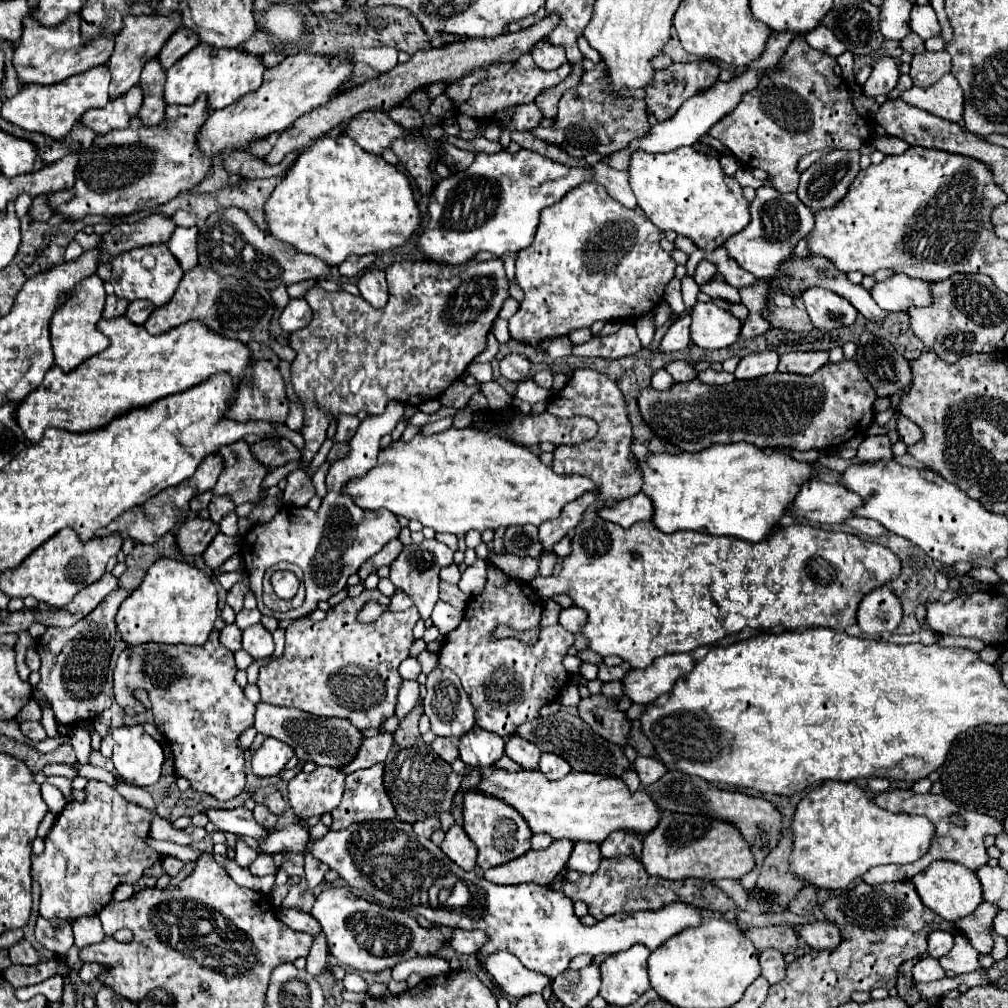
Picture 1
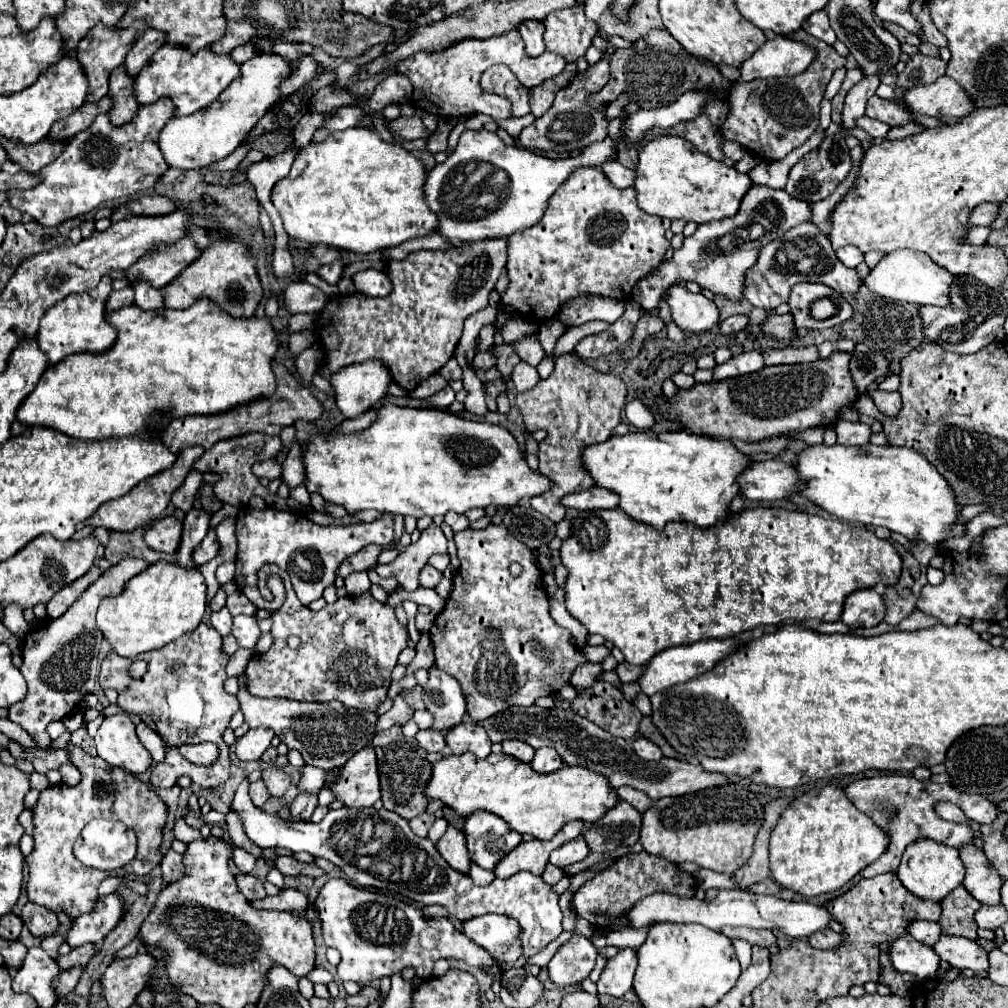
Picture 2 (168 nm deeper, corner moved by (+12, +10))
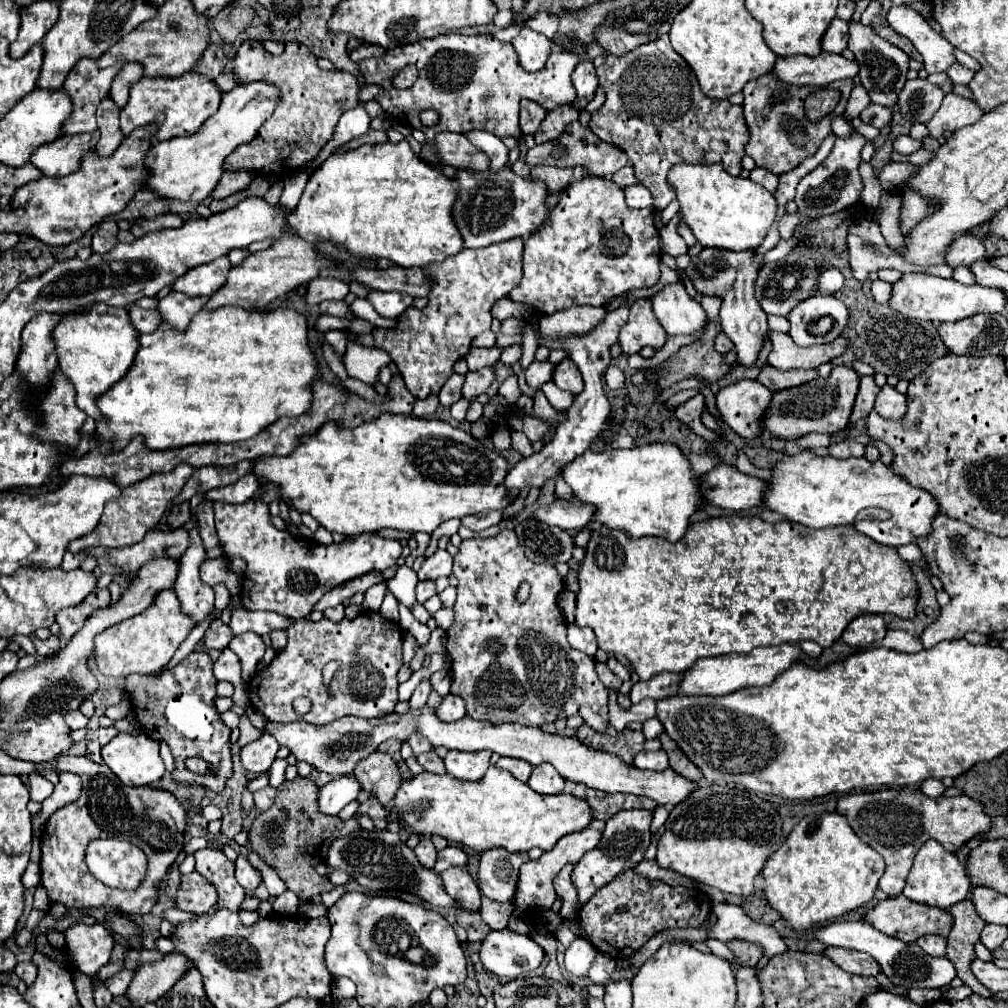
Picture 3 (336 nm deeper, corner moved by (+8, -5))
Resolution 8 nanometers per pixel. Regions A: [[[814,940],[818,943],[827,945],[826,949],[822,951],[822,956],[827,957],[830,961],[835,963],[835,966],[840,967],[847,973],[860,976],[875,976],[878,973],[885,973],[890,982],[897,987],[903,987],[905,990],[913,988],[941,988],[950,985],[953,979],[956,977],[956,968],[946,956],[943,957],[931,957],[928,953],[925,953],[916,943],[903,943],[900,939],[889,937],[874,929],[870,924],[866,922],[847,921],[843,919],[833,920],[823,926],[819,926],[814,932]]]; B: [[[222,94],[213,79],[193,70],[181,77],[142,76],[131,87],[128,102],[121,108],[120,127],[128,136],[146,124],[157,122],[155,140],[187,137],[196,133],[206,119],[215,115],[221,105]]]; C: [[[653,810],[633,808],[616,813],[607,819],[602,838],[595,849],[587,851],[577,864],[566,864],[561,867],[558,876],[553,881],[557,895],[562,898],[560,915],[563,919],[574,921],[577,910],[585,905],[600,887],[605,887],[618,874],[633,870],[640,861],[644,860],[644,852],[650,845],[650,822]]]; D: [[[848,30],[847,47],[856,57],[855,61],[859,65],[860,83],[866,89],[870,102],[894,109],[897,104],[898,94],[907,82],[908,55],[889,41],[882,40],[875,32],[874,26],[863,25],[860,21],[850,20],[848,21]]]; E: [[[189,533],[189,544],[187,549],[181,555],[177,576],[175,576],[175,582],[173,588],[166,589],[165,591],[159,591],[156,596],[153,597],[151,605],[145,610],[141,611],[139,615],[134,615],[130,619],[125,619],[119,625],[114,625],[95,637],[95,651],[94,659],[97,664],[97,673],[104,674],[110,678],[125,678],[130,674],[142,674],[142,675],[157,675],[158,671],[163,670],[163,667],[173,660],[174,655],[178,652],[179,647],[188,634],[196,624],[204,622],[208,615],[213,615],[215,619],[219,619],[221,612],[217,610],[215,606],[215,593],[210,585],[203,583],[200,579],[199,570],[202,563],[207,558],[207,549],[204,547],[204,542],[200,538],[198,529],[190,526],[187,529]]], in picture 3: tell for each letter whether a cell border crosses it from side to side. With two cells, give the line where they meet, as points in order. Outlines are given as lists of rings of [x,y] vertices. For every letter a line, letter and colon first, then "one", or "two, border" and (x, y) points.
A: two, border (828, 947), (832, 945), (866, 952), (878, 963), (881, 971)
B: one
C: two, border (575, 864), (570, 878), (575, 887), (580, 906)
D: one
E: two, border (173, 588), (181, 607), (196, 623)

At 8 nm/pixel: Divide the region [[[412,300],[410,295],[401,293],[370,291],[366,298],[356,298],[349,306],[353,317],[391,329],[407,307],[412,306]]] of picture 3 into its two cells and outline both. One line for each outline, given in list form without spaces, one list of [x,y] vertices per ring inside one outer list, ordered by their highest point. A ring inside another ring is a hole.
[[[370,291],[366,301],[386,319],[397,319],[407,307],[412,306],[413,297],[401,293]]]
[[[356,298],[349,306],[353,317],[371,322],[375,327],[391,329],[398,323],[398,318],[386,319],[385,317],[378,315],[378,312],[370,305],[369,301],[366,301],[366,298]]]

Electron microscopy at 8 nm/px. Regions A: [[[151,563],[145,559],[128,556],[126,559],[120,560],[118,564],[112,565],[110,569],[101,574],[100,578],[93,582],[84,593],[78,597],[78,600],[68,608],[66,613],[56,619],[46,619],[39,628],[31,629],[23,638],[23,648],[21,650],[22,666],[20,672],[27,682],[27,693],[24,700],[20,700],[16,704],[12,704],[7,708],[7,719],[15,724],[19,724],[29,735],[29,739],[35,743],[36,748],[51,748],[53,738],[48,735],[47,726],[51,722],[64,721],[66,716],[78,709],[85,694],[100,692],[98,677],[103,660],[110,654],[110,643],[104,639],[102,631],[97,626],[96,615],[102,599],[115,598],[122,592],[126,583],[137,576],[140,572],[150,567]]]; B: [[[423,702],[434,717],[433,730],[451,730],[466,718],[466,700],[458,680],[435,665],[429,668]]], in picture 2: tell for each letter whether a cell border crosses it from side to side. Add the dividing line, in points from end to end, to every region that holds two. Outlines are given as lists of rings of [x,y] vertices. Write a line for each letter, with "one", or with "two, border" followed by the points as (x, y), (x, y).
A: one
B: one

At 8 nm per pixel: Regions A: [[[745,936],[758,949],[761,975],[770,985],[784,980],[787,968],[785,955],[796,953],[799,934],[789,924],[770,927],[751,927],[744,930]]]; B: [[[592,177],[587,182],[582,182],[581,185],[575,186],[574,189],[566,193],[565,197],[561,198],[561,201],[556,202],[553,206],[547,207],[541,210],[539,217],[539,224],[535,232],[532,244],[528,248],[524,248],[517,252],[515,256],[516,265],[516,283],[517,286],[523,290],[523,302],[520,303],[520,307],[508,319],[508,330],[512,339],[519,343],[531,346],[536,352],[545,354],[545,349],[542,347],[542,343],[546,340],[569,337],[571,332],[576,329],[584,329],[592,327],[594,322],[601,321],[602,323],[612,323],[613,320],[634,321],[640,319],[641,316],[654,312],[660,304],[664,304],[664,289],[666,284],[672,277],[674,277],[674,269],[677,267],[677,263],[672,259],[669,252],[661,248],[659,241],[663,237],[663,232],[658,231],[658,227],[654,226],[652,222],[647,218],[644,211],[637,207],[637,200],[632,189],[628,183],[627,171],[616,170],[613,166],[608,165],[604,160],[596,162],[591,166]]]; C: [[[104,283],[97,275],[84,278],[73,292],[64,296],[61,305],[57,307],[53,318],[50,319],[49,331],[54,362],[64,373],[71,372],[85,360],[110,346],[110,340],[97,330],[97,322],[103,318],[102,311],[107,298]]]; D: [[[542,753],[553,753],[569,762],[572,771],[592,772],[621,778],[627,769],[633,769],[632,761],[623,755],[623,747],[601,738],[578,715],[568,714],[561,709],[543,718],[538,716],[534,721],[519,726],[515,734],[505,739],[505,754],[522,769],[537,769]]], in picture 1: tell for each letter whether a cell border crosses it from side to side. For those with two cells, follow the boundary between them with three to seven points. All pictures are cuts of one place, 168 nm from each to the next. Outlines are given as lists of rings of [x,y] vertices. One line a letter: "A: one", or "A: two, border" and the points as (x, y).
A: two, border (758, 952), (767, 948), (774, 948), (784, 955)
B: two, border (591, 179), (593, 178), (597, 181), (619, 203), (631, 208), (636, 207)
C: one
D: two, border (515, 734), (517, 733), (531, 741), (543, 752)

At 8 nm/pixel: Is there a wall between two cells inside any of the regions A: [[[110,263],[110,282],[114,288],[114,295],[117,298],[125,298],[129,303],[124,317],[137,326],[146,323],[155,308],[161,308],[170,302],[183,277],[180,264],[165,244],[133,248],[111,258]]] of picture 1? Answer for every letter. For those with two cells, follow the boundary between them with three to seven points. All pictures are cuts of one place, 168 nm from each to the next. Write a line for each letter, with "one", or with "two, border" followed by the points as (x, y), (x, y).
A: two, border (129, 303), (134, 299), (146, 299), (155, 307)

